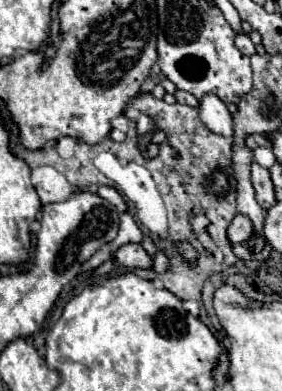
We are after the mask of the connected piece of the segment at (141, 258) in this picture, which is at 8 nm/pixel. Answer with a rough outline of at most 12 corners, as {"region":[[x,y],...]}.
{"region":[[137,244],[117,248],[113,262],[151,268],[151,256]]}

